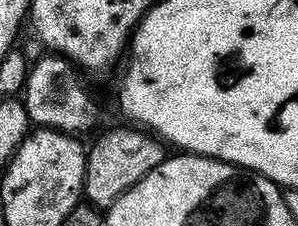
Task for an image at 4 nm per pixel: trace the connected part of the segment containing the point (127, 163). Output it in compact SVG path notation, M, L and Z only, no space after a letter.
M123 125L100 135L87 148L84 160L83 198L97 209L111 207L126 189L130 189L150 169L154 169L166 158L166 147L157 136L136 125Z

